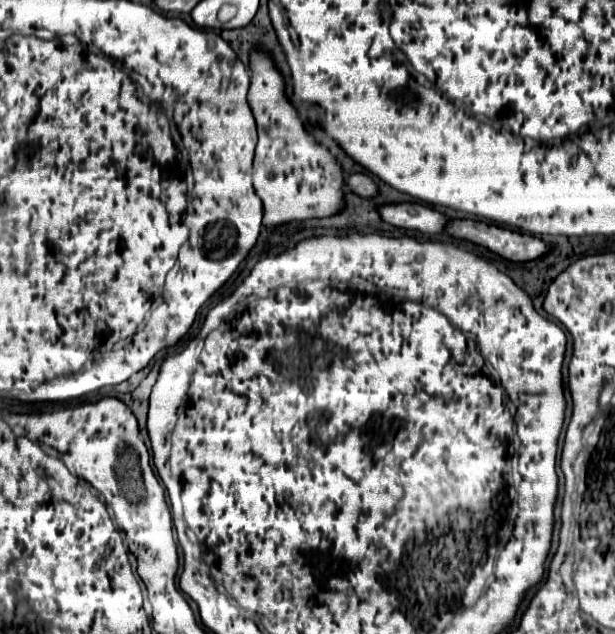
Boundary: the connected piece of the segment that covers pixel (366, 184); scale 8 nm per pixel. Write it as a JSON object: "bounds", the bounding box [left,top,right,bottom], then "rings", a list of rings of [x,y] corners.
{"bounds":[347,173,379,197],"rings":[[[355,173],[349,177],[347,181],[349,189],[361,197],[375,197],[379,193],[379,187],[375,185],[375,181],[371,179],[371,175],[363,175],[363,173]]]}

